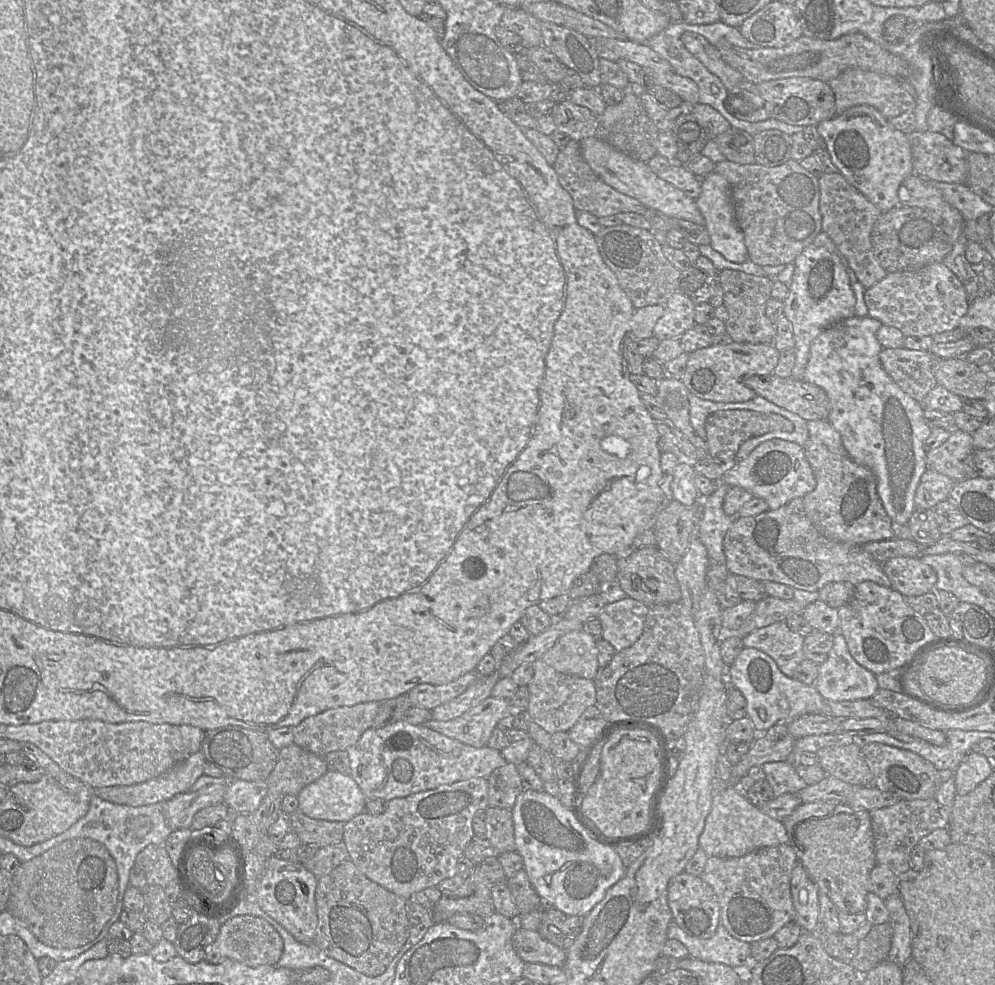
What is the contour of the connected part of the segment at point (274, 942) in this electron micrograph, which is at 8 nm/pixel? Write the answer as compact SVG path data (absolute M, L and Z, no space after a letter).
M242 915L235 916L221 925L218 937L207 949L205 960L210 964L235 960L249 967L277 965L283 949L281 936L267 921L252 915Z

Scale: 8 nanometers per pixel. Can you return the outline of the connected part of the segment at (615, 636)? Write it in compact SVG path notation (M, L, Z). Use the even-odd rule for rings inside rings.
M630 597L606 604L597 616L602 625L602 638L617 652L631 646L642 634L648 608L644 603Z

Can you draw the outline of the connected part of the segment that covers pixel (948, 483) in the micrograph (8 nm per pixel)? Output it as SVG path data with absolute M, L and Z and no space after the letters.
M927 469L921 476L915 493L915 509L934 508L938 503L948 499L955 484L950 477Z

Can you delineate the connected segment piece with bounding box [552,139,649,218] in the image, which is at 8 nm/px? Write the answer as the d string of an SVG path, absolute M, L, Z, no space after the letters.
M570 139L567 145L560 149L552 167L557 173L560 185L571 196L575 210L589 212L598 218L626 212L644 215L649 208L635 198L618 192L605 183L583 159L580 141Z

